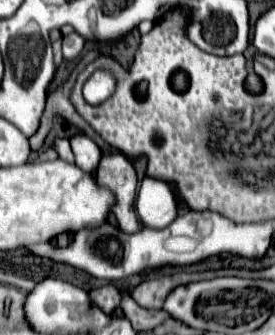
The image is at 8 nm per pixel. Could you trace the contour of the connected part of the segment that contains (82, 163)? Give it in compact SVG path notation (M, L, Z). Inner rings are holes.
M75 135L71 139L71 147L75 153L75 163L83 169L93 173L101 161L101 149L97 147L97 143L87 137L87 135Z

